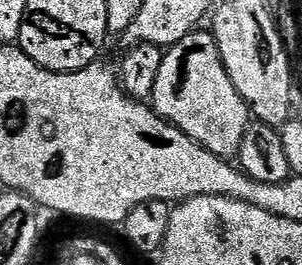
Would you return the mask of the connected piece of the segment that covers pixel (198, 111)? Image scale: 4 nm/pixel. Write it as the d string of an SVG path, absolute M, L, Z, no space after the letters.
M198 28L165 50L151 99L153 111L172 126L178 126L207 152L229 160L239 152L241 137L249 127L247 104L235 92L231 76L219 56L219 48L208 29Z

